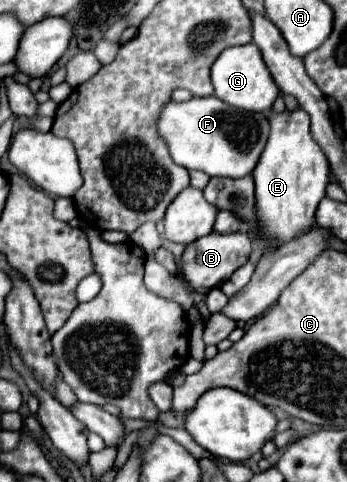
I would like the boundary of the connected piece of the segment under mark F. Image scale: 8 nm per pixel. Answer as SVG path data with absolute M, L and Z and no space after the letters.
M216 96L190 98L186 102L170 100L164 104L156 126L158 136L166 142L176 164L188 170L202 170L210 176L226 178L242 178L254 170L270 132L268 118L264 114L238 110Z

